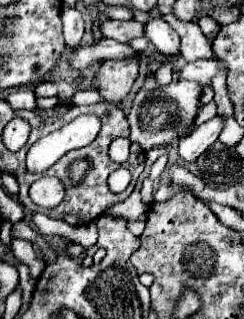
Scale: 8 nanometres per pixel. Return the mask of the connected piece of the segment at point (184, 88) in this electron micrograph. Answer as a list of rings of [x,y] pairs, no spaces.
[[[147,77],[143,89],[137,93],[131,113],[127,115],[129,125],[131,125],[131,137],[129,141],[139,143],[141,149],[149,151],[153,147],[161,147],[161,145],[169,145],[173,139],[183,137],[183,131],[191,125],[191,121],[195,119],[199,107],[197,107],[197,93],[201,93],[201,89],[197,89],[197,85],[193,85],[193,81],[173,81],[165,87],[155,83],[155,77]]]

